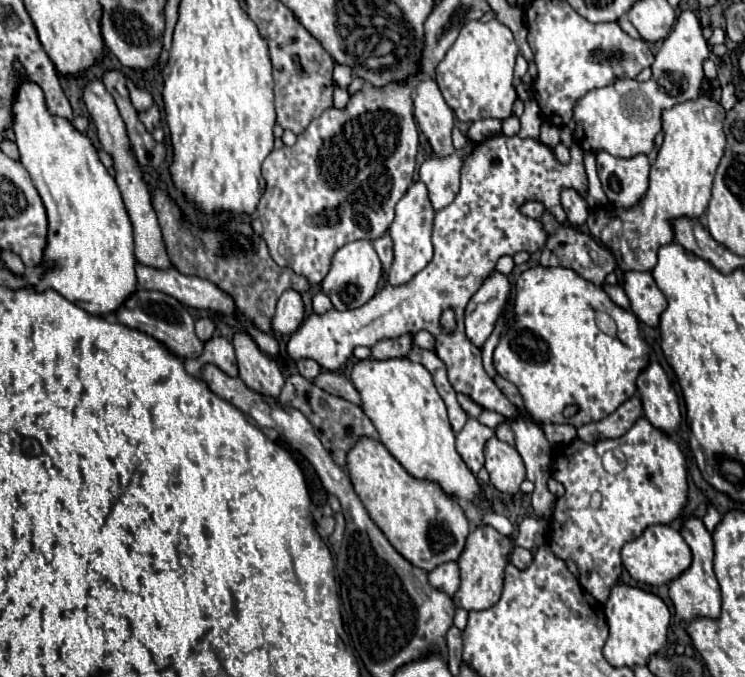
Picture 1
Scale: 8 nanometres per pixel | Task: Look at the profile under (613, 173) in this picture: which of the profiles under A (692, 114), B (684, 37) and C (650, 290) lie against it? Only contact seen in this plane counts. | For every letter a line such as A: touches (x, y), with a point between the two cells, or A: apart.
A: touches (639, 199)
B: touches (621, 157)
C: apart

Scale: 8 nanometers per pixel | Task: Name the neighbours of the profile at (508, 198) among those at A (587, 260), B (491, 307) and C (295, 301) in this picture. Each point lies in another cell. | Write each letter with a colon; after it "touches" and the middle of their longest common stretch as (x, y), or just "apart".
A: touches (541, 219)
B: touches (465, 309)
C: touches (297, 329)

